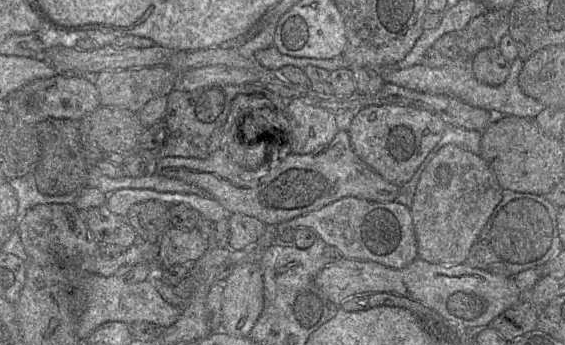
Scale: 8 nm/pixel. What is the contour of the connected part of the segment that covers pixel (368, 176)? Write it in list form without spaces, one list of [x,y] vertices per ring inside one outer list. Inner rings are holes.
[[[238,96],[233,100],[224,128],[226,128],[225,140],[229,146],[227,153],[217,149],[205,159],[194,157],[158,157],[155,164],[155,173],[160,176],[174,178],[197,186],[208,192],[212,199],[216,200],[228,214],[243,214],[255,218],[266,226],[277,226],[296,217],[306,215],[321,209],[344,197],[354,197],[369,202],[389,203],[397,198],[399,187],[386,181],[382,176],[370,169],[352,150],[348,131],[339,130],[330,143],[308,154],[289,153],[285,157],[277,159],[275,149],[259,152],[246,151],[248,145],[244,145],[246,136],[241,133],[241,124],[246,117],[252,118],[257,111],[250,108],[264,107],[265,100],[250,99],[247,96]],[[240,114],[240,139],[241,145],[235,142],[234,116]]]

